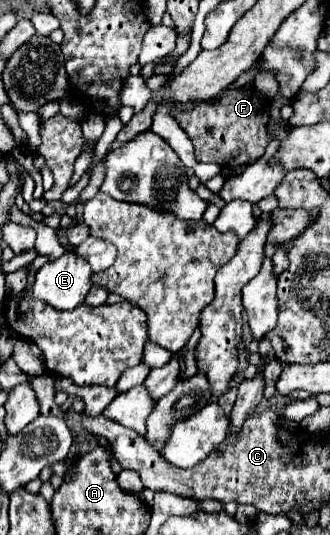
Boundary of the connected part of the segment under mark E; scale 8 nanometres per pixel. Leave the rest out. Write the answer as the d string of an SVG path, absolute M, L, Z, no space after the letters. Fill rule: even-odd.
M65 252L61 258L43 264L33 282L33 296L45 300L57 310L77 308L91 288L91 266L75 252Z

